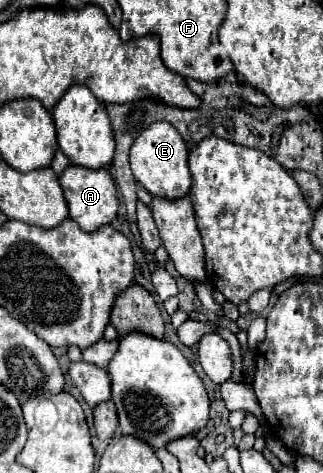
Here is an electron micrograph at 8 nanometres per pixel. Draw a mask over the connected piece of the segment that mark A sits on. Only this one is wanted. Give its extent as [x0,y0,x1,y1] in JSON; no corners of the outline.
[59,166,117,232]

